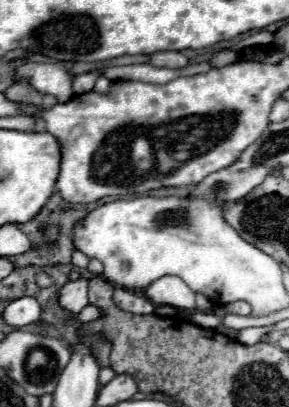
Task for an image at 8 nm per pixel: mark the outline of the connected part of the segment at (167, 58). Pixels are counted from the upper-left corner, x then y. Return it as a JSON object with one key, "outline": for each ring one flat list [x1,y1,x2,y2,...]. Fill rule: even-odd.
{"outline":[[160,52,160,54,152,54,148,64,156,68,184,68,188,66,188,58,182,56,180,52]]}

